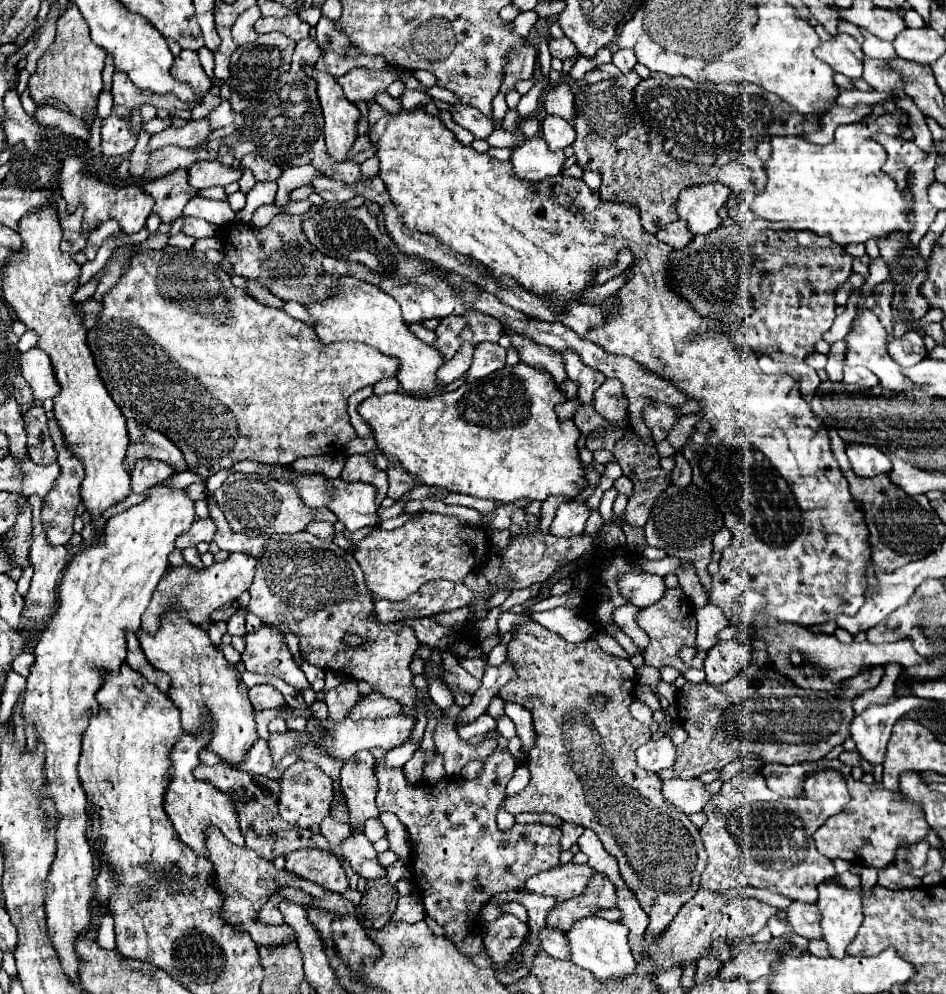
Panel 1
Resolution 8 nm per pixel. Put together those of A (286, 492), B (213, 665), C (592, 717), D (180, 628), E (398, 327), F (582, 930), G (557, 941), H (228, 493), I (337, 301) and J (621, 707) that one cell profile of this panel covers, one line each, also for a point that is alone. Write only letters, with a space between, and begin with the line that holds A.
A H
B D
C J
E I
F
G

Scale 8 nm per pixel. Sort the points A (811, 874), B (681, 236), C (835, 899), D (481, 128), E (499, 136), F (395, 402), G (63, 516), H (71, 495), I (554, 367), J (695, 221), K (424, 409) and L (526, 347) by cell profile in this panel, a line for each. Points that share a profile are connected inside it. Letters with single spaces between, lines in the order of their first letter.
A
B
C
D
E
F K
G H
I L
J

